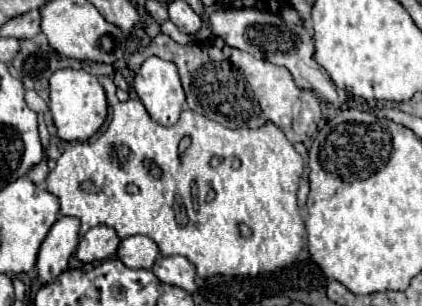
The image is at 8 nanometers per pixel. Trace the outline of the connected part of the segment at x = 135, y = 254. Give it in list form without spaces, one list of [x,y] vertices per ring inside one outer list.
[[[135,234],[135,236],[123,238],[119,242],[115,256],[127,268],[151,268],[159,256],[159,248],[151,238],[147,238],[143,234]]]

